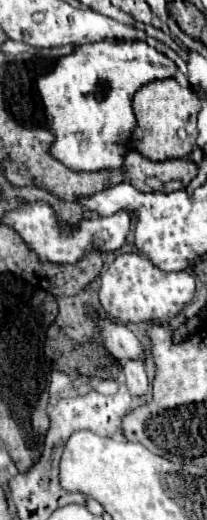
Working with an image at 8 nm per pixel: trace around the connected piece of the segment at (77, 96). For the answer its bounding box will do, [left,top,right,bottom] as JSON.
[37,40,176,170]

